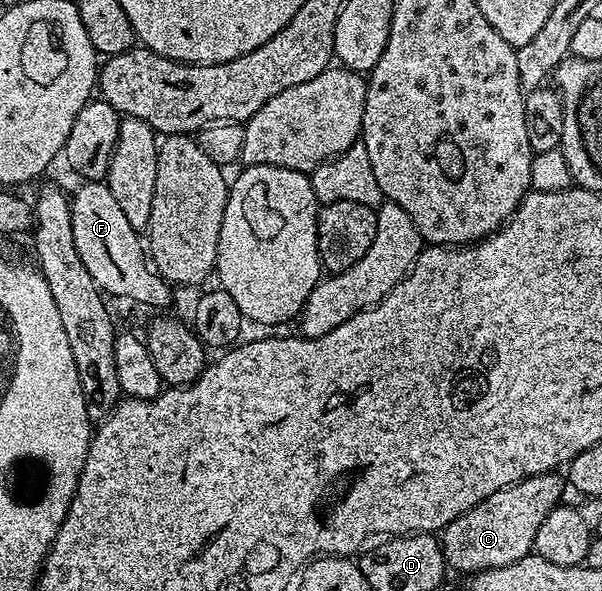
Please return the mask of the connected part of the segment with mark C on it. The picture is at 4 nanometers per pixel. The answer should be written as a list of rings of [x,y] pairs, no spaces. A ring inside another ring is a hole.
[[[558,472],[533,475],[501,491],[493,491],[489,499],[465,511],[441,531],[443,557],[448,566],[459,573],[474,575],[497,567],[509,567],[517,559],[534,550],[537,531],[541,523],[564,500],[565,481]]]

